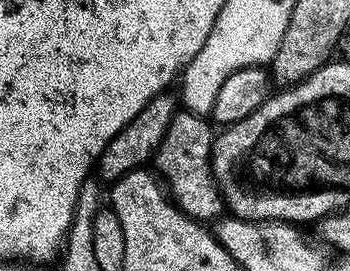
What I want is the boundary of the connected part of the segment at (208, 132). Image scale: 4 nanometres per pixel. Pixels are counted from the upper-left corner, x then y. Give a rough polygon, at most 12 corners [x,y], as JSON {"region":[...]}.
{"region":[[178,111],[154,156],[176,206],[201,223],[226,209],[207,116]]}

